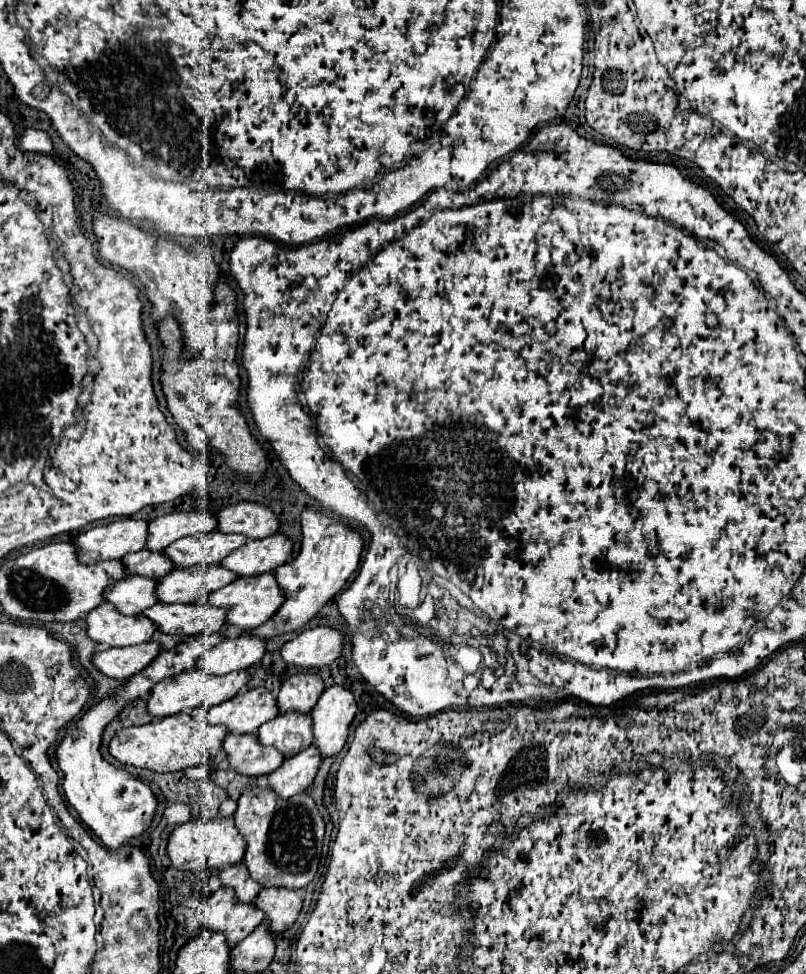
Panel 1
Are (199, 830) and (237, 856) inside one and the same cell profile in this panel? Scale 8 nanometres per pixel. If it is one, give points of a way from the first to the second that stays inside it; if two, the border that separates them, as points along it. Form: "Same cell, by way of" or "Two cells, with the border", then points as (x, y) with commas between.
Same cell, by way of (210, 830)

